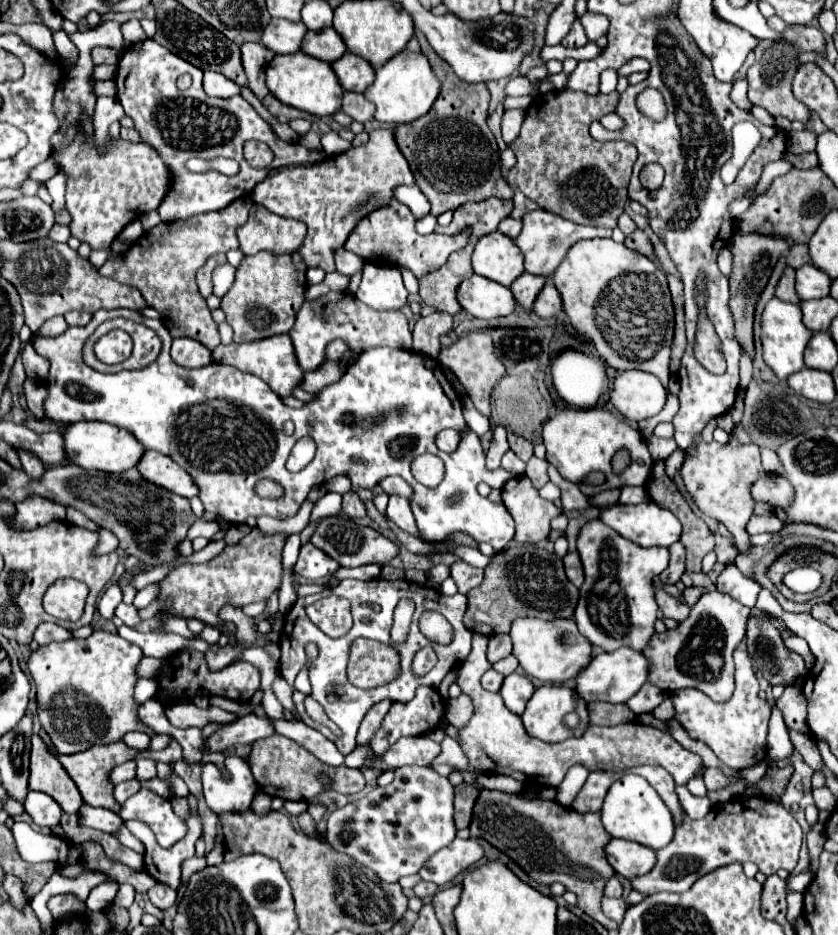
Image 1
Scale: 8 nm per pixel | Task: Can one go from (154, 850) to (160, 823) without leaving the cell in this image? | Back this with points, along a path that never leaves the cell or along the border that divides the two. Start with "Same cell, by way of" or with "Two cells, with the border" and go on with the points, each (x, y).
Two cells, with the border (125, 821), (141, 820), (145, 822), (156, 835), (158, 844), (164, 848), (169, 848), (178, 840), (184, 838), (187, 832), (184, 820)

